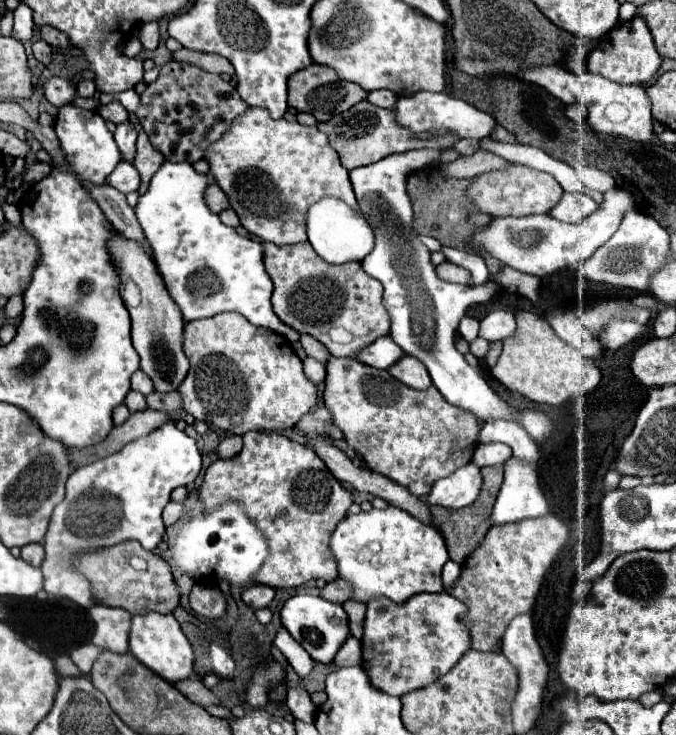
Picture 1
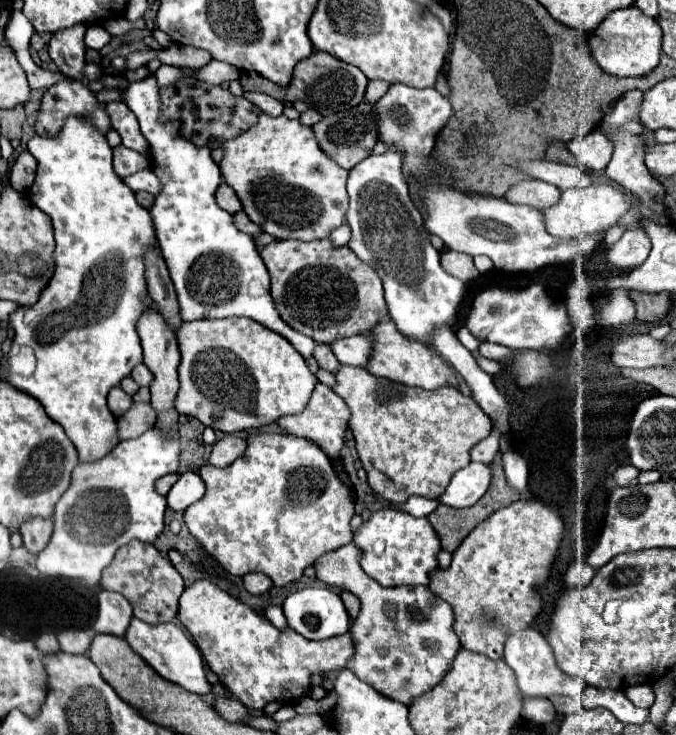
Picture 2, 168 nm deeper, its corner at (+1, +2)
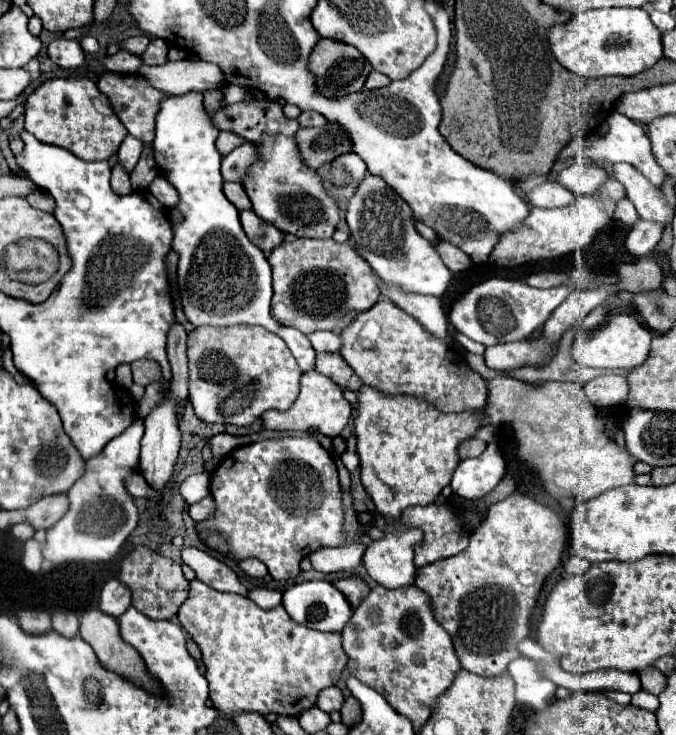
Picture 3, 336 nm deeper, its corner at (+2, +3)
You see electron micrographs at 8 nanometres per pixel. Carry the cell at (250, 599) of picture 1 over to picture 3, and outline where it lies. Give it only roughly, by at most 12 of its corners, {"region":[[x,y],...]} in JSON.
{"region":[[256,558],[240,560],[238,566],[254,576],[264,578],[266,566]]}

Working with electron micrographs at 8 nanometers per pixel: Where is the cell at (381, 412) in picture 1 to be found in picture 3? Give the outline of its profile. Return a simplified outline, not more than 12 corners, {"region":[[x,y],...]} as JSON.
{"region":[[358,394],[362,484],[398,520],[450,484],[474,412]]}

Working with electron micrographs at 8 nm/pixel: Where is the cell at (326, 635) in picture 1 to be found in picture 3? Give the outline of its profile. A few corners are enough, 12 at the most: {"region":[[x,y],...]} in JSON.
{"region":[[326,580],[284,592],[294,622],[342,632],[352,616],[344,594]]}

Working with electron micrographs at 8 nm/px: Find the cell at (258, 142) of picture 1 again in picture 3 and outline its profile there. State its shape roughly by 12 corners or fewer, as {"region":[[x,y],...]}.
{"region":[[294,136],[264,138],[244,180],[282,232],[330,238],[342,212]]}

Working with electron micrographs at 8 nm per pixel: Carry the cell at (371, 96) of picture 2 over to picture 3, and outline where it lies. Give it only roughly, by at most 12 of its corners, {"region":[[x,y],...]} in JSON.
{"region":[[372,72],[366,80],[366,88],[382,88],[392,80],[386,74]]}

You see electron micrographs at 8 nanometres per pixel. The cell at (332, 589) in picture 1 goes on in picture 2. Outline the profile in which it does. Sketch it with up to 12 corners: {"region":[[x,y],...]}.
{"region":[[353,543],[315,571],[361,599],[347,665],[409,705],[461,649],[429,587],[381,587]]}

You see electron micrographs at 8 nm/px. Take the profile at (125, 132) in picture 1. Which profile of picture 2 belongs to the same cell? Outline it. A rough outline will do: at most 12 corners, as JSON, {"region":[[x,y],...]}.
{"region":[[125,145],[113,149],[115,173],[123,179],[149,167],[149,159]]}

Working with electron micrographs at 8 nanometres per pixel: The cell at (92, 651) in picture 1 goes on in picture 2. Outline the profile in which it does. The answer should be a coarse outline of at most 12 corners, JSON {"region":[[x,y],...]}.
{"region":[[65,629],[57,635],[61,651],[87,655],[93,631]]}

